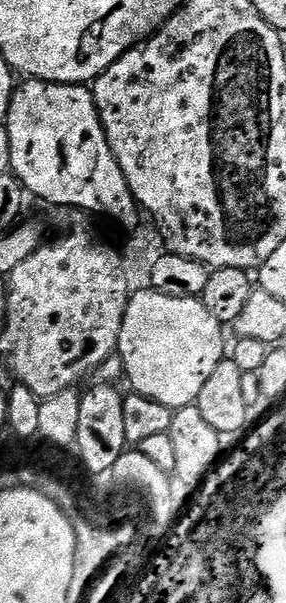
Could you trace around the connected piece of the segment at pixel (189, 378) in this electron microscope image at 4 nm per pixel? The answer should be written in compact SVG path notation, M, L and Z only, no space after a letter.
M148 287L142 289L142 293L134 292L129 298L129 306L123 315L123 327L119 331L117 352L123 357L125 376L128 383L133 384L132 392L155 399L155 403L163 403L176 411L196 402L199 391L203 391L203 383L207 383L207 375L211 375L211 371L226 360L226 330L198 298L172 297Z

